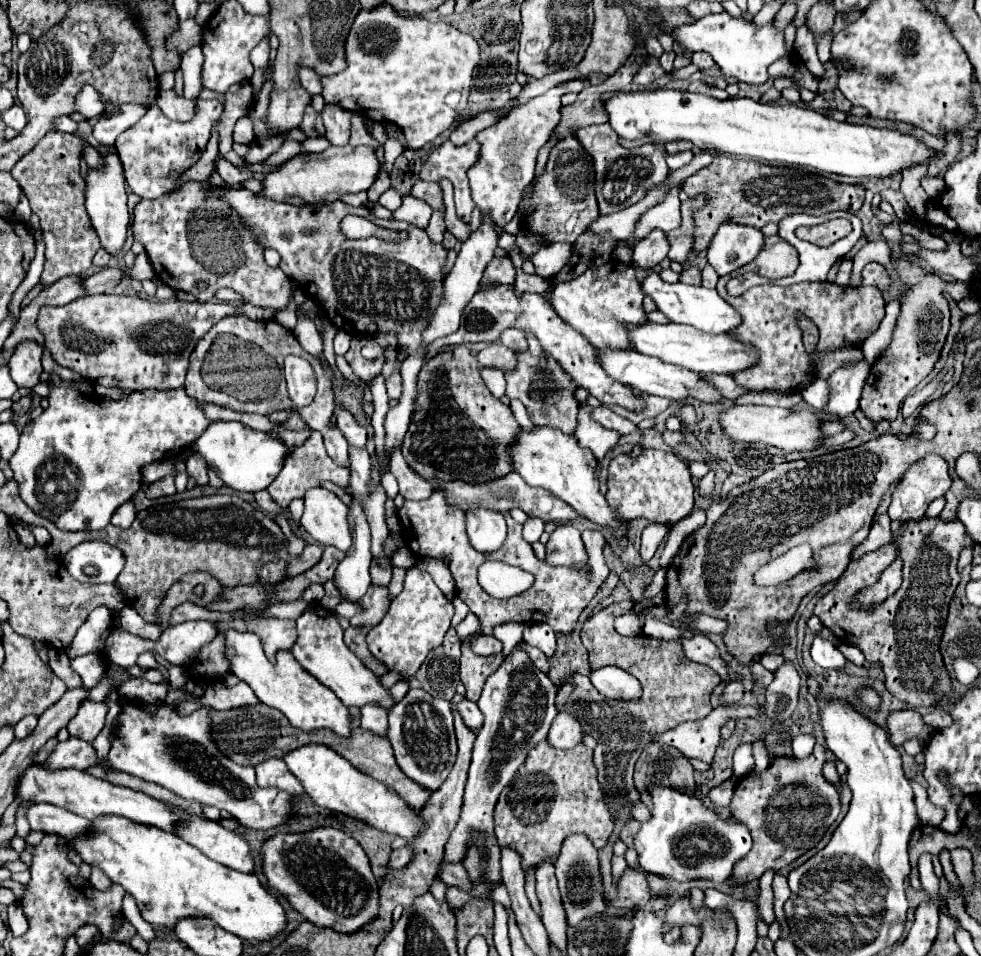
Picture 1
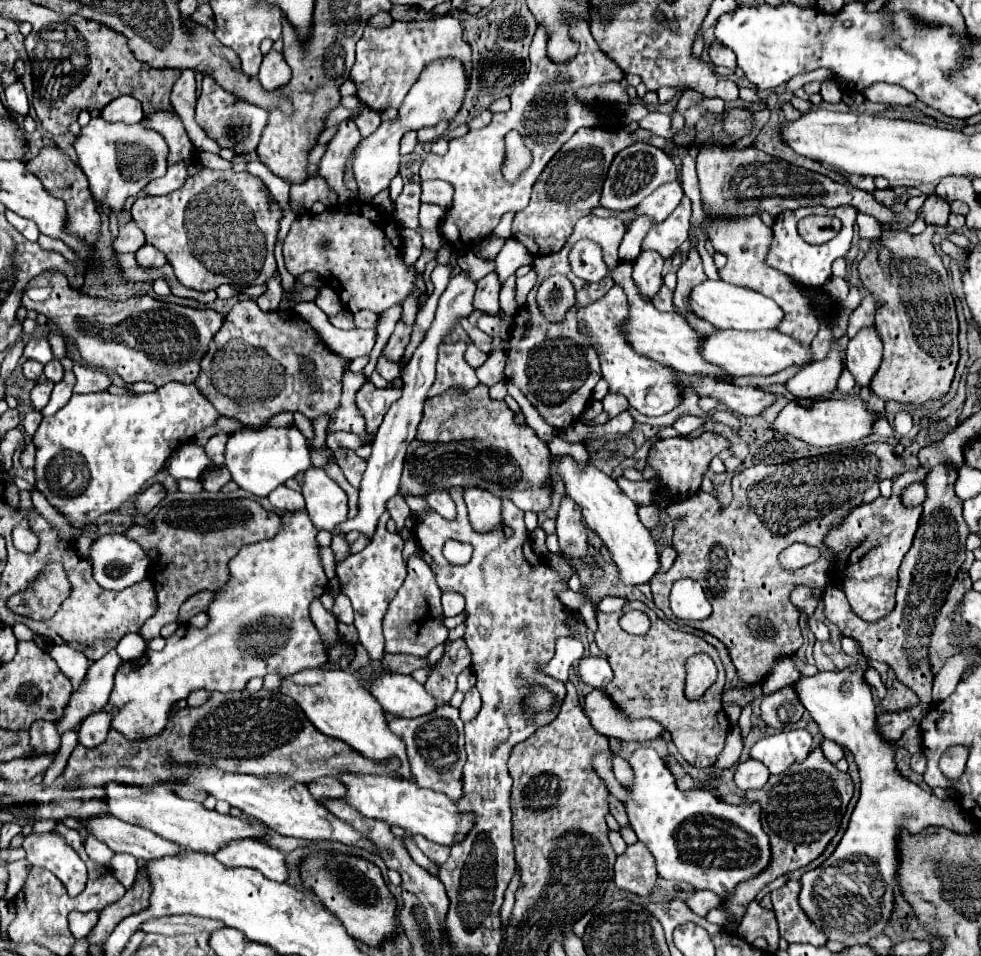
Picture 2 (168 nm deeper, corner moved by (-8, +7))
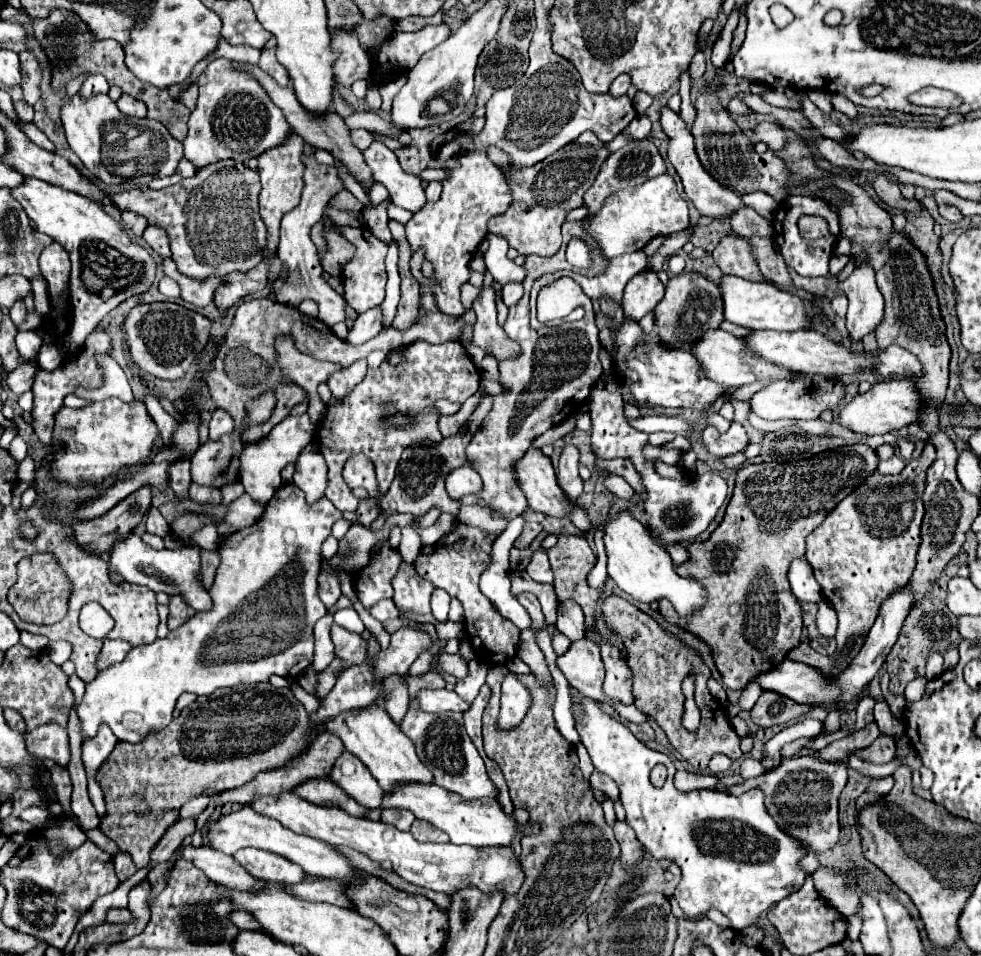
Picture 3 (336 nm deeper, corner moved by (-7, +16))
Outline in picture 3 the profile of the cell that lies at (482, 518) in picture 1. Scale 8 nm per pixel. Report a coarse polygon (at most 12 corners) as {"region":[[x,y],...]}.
{"region":[[473,468],[453,470],[447,476],[449,496],[477,494],[483,488]]}

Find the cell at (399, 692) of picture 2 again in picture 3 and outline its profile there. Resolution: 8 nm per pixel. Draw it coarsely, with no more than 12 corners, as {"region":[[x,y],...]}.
{"region":[[421,688],[423,712],[465,712],[469,704],[449,690]]}

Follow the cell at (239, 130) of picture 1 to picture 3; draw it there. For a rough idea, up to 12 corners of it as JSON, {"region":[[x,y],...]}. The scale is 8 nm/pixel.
{"region":[[263,48],[257,64],[279,82],[289,84],[287,70],[279,64],[273,48]]}

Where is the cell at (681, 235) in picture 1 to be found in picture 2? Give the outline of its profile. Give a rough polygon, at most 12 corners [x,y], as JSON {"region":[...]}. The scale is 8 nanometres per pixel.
{"region":[[690,199],[654,225],[642,251],[670,259],[690,233]]}

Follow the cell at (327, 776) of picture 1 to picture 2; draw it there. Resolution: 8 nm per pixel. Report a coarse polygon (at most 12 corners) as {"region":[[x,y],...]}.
{"region":[[340,775],[364,817],[440,845],[476,823],[444,793],[394,775]]}

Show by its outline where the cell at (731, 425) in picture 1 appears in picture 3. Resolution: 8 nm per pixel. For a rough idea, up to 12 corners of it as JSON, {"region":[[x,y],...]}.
{"region":[[909,380],[857,394],[839,424],[887,434],[919,422],[921,396]]}

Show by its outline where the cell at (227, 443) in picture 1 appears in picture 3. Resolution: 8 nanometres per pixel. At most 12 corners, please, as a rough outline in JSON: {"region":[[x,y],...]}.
{"region":[[287,416],[239,456],[239,482],[267,504],[281,470],[313,440],[309,416]]}

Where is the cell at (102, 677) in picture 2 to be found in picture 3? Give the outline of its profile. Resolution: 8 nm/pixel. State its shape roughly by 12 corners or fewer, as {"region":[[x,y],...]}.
{"region":[[105,640],[97,670],[121,662],[129,652],[125,640]]}

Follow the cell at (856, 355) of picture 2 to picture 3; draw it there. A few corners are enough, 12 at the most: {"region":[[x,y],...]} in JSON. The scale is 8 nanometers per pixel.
{"region":[[871,266],[841,282],[853,342],[883,320],[883,296]]}

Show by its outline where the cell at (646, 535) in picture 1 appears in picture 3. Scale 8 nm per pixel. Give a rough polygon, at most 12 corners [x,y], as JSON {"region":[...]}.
{"region":[[611,474],[605,480],[607,490],[623,500],[631,500],[635,490]]}

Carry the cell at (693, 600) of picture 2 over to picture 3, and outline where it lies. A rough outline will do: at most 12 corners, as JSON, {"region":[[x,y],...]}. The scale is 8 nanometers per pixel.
{"region":[[599,512],[607,572],[641,602],[679,616],[705,604],[703,584],[627,512]]}

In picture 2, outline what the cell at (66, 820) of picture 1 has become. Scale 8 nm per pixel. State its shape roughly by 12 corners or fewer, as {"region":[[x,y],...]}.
{"region":[[116,817],[84,821],[114,853],[142,861],[176,857],[176,843]]}

